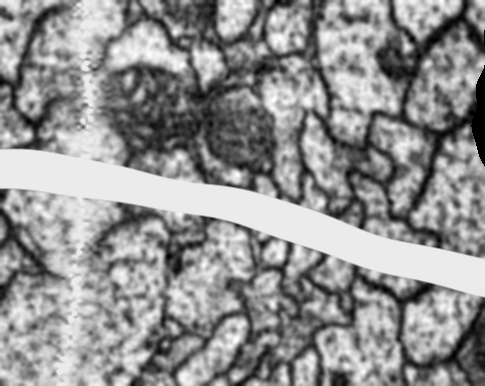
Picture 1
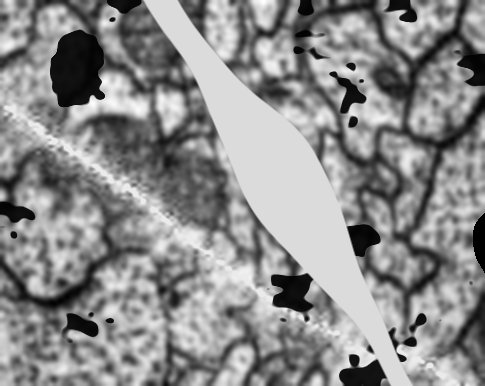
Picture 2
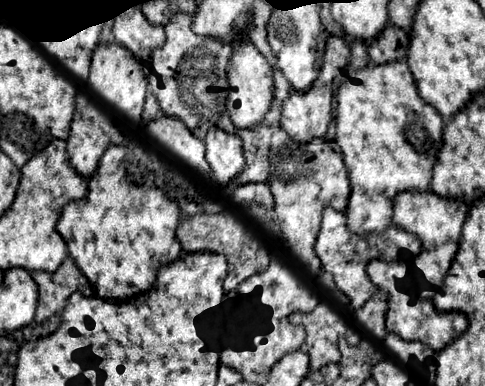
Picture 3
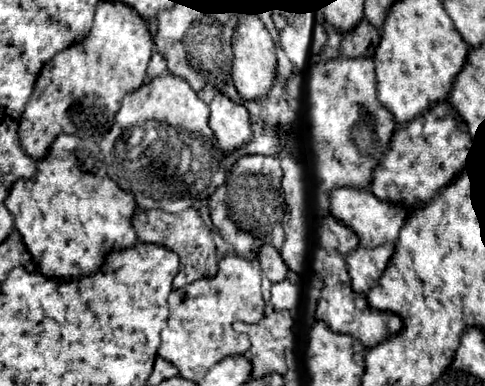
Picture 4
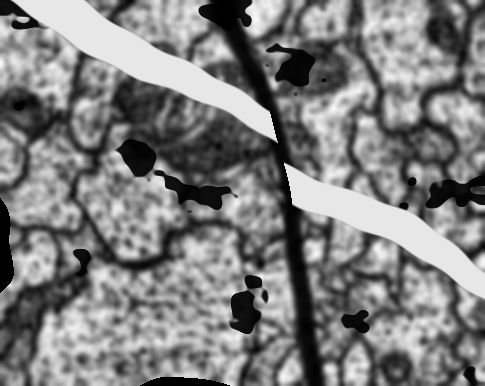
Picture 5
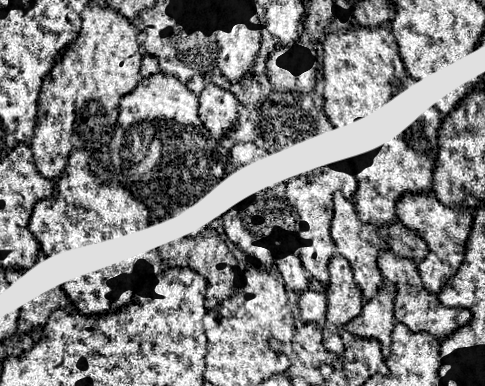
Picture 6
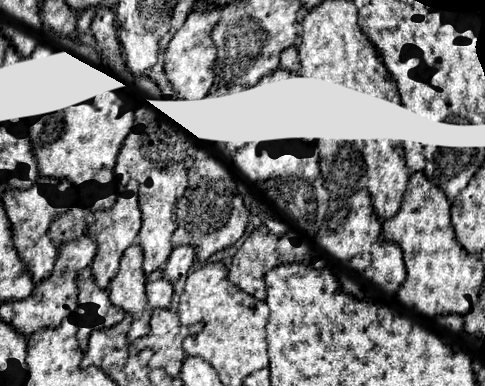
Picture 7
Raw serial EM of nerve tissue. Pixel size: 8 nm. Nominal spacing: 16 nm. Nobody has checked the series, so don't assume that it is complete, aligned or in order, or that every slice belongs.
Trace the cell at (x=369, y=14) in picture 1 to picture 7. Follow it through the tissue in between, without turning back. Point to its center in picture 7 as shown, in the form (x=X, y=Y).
(x=79, y=125)

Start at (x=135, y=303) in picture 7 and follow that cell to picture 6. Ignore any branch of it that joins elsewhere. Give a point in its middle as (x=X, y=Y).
(x=345, y=302)

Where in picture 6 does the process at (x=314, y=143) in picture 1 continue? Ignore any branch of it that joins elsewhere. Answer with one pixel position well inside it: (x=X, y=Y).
(x=358, y=243)

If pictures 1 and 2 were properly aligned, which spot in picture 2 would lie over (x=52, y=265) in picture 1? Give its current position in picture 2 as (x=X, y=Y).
(x=33, y=288)

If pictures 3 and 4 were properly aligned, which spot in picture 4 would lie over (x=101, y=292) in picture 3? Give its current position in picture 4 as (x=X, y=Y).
(x=44, y=270)

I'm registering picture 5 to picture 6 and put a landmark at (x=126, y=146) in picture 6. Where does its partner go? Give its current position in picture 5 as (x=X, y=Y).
(x=176, y=113)

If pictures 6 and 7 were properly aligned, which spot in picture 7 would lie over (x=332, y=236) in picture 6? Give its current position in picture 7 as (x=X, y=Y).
(x=140, y=227)

